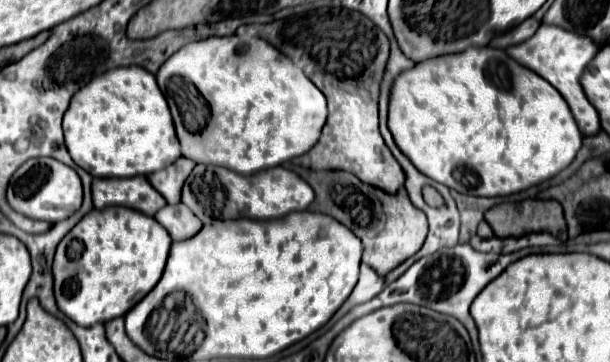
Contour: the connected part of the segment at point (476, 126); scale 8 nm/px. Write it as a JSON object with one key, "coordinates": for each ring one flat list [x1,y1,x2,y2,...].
{"coordinates":[[490,46,466,48,464,52,458,52,458,54,446,54,440,58,430,58,428,62,416,64,412,70,404,70,404,74,400,74,400,78,396,78,396,82,392,84,392,90,390,90,388,128,390,128,398,148,410,158,410,162,422,174,426,174,428,178,434,178,436,182,440,182,440,184,456,190,456,192,464,192,464,194,472,194,472,196,508,196,508,194,526,190,534,184,540,184,540,182,556,176,558,172,562,172,574,160,574,156,578,154,578,150,582,146,582,134,576,126,574,116,570,114,568,104,560,96,560,92,556,92,556,88,552,84,548,84,544,78,540,78,532,70,520,66,510,56,506,56,504,50,496,50]]}

